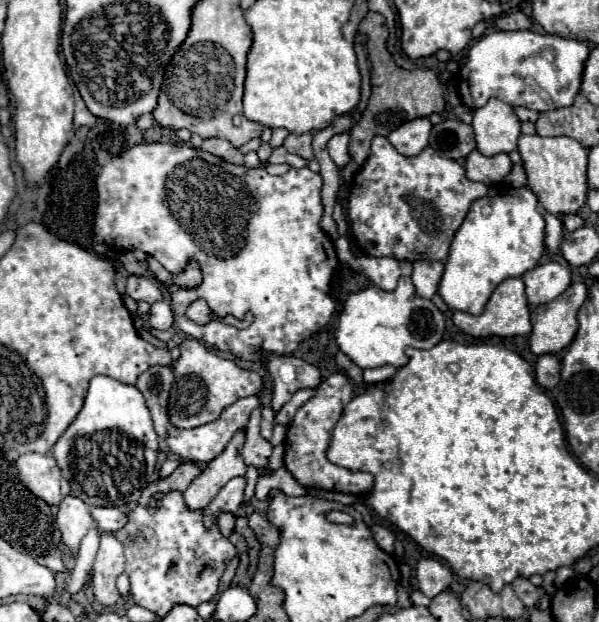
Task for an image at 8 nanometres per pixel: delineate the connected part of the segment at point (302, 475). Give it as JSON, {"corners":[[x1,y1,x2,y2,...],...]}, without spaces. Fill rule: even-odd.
{"corners":[[332,374,330,378,322,380,322,384,316,390,316,396,312,396,304,406,298,408,294,420,288,426,286,440,284,440,284,464,292,472,292,476,308,490,328,490,328,492,344,492,344,494,366,494,372,484,374,476,366,472,350,472,346,468,334,466,326,458,328,440,332,434,332,428,336,426,336,420,340,418,344,406,352,400,354,388,350,380,344,374]]}

